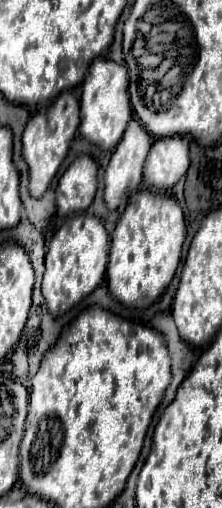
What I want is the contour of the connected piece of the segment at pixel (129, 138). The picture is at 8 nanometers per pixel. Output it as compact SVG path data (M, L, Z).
M136 117L128 123L120 145L112 153L112 159L104 173L104 199L110 211L118 209L142 183L142 165L150 151L152 137L140 129L140 121Z

